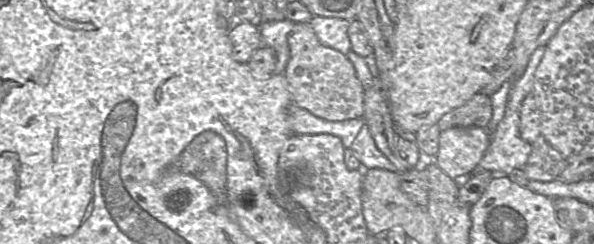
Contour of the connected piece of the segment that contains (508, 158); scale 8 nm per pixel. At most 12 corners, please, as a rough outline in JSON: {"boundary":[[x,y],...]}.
{"boundary":[[546,46],[533,52],[511,86],[504,117],[475,169],[458,186],[484,172],[525,172],[532,144],[520,135],[520,107],[533,91]]}

